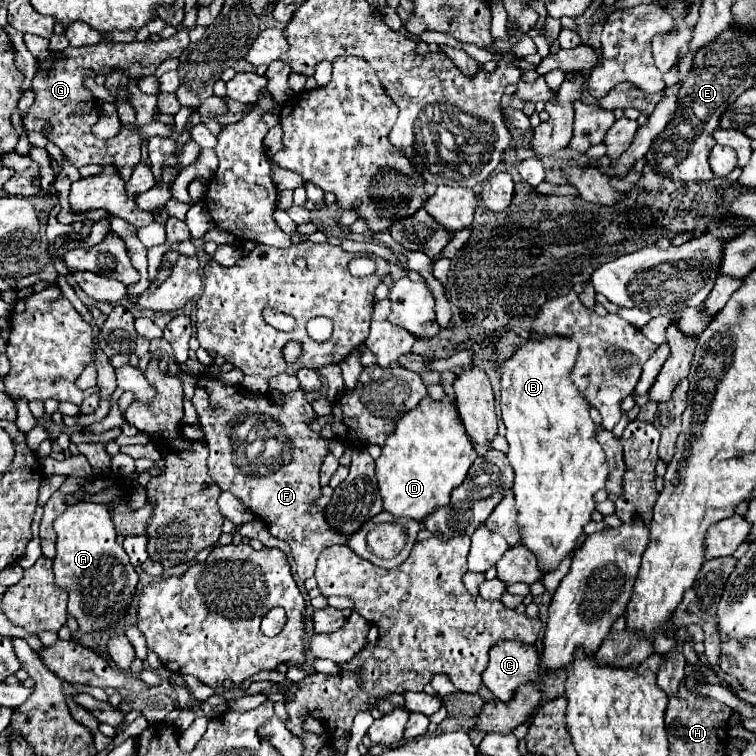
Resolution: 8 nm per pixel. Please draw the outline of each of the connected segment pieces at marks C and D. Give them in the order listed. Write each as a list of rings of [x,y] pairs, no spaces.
[[[501,640],[491,648],[483,682],[501,702],[509,702],[519,686],[539,678],[539,652],[533,644]]]
[[[445,396],[443,400],[423,398],[419,406],[407,412],[395,426],[393,434],[385,440],[383,452],[375,462],[375,474],[379,492],[385,502],[385,510],[395,518],[413,518],[421,522],[435,508],[447,506],[453,488],[457,488],[471,466],[473,446],[459,422],[455,402]]]

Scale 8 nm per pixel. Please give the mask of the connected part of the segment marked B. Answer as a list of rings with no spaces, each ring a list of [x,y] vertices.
[[[547,336],[547,338],[529,338],[525,344],[517,346],[515,354],[503,364],[503,372],[501,372],[501,416],[503,416],[503,424],[507,428],[507,442],[509,442],[509,462],[513,466],[513,472],[515,472],[515,484],[513,484],[513,492],[515,492],[515,502],[517,502],[517,512],[519,512],[519,518],[517,518],[517,524],[519,524],[519,534],[521,534],[521,542],[533,550],[539,558],[539,566],[545,570],[545,572],[551,572],[559,566],[559,562],[569,556],[573,550],[575,550],[575,544],[579,540],[579,536],[583,534],[583,526],[591,520],[591,514],[595,512],[595,500],[593,500],[593,494],[601,488],[605,488],[605,480],[609,476],[609,466],[607,466],[607,460],[605,460],[605,454],[603,454],[603,448],[601,444],[597,442],[597,426],[595,422],[591,420],[589,416],[589,402],[579,394],[579,390],[575,388],[575,382],[573,382],[573,366],[575,366],[575,358],[577,358],[577,346],[575,342],[571,342],[569,338],[561,338],[561,336]]]

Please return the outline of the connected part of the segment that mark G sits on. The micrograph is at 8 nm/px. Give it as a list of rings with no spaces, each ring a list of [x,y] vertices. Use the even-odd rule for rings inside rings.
[[[179,30],[173,38],[169,40],[145,40],[145,42],[131,42],[131,44],[113,44],[113,42],[103,42],[103,44],[97,44],[97,46],[81,46],[81,48],[75,48],[75,46],[67,46],[63,52],[51,52],[43,62],[37,64],[37,72],[35,72],[35,78],[31,82],[31,90],[35,92],[35,102],[29,106],[29,110],[23,112],[23,124],[29,132],[41,132],[45,126],[51,128],[51,132],[47,134],[47,140],[51,140],[53,144],[57,144],[61,148],[61,152],[67,156],[67,160],[75,166],[75,168],[81,168],[81,166],[87,166],[87,164],[113,164],[113,166],[137,166],[139,160],[141,160],[141,138],[139,138],[139,128],[153,122],[155,120],[155,106],[157,102],[155,100],[137,100],[137,96],[133,96],[131,100],[131,106],[135,108],[135,114],[137,114],[137,126],[135,130],[123,126],[119,136],[117,138],[111,138],[111,140],[99,140],[93,132],[91,132],[91,126],[99,120],[99,104],[95,100],[95,96],[85,88],[83,80],[85,78],[95,78],[95,76],[109,76],[113,70],[123,70],[125,76],[133,78],[133,80],[139,80],[139,78],[145,78],[145,76],[151,76],[155,74],[157,66],[167,60],[167,58],[179,58],[181,52],[189,46],[189,30]]]

